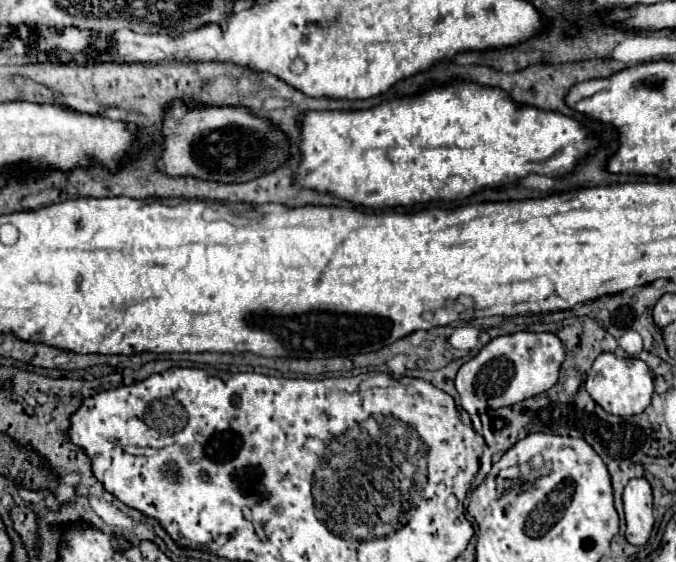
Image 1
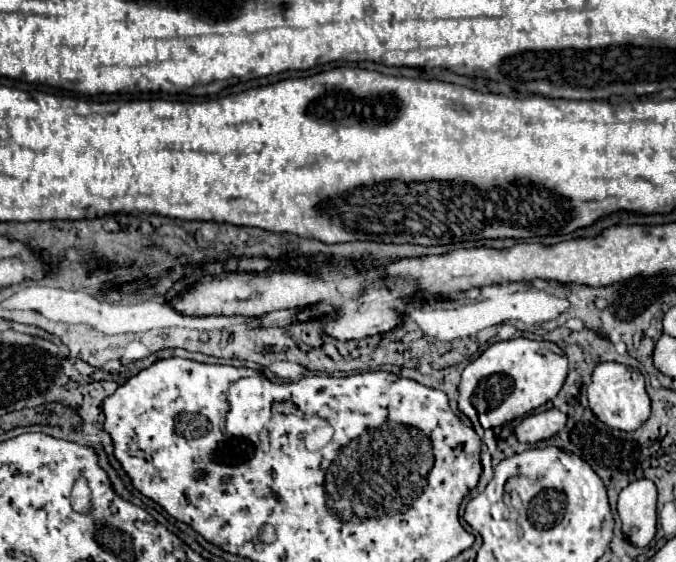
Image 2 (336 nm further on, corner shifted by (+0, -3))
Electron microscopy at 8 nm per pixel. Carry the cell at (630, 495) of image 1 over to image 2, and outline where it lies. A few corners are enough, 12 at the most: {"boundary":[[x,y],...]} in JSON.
{"boundary":[[635,480],[619,494],[625,538],[647,546],[657,530],[657,488]]}

